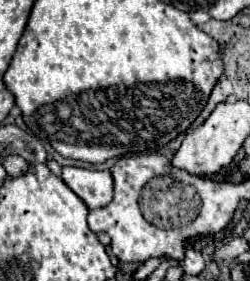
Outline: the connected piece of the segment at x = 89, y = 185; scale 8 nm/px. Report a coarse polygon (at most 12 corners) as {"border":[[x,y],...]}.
{"border":[[63,167],[63,181],[89,209],[113,199],[113,177]]}

